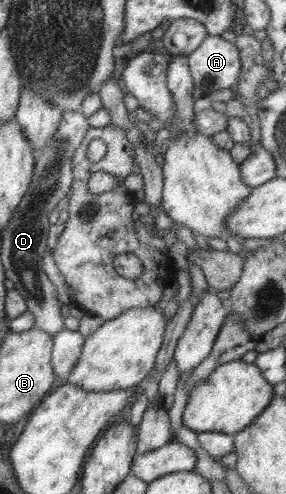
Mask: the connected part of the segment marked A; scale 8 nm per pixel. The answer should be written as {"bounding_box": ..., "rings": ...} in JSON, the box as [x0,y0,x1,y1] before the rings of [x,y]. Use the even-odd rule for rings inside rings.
{"bounding_box":[188,35,242,93],"rings":[[[207,35],[201,46],[188,55],[188,63],[194,85],[204,88],[206,93],[234,89],[242,67],[236,43],[213,35]]]}

